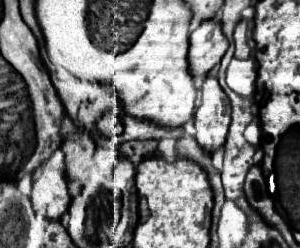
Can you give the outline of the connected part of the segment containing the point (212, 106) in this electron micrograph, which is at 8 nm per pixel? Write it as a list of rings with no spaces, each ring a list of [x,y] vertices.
[[[206,77],[202,83],[202,103],[194,113],[196,141],[204,153],[216,153],[228,135],[230,125],[230,101],[216,77]]]

